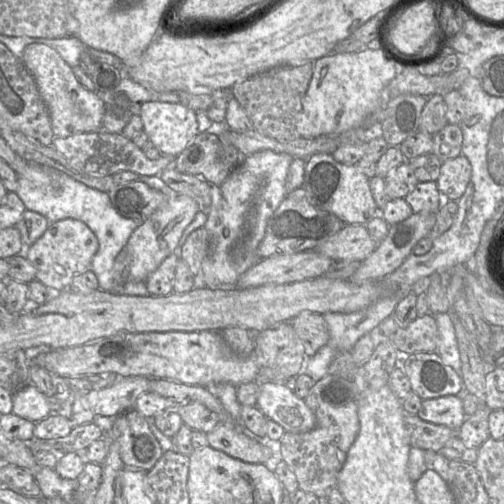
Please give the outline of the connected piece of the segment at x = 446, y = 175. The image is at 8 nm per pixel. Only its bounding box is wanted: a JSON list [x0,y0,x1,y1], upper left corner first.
[436,155,471,201]

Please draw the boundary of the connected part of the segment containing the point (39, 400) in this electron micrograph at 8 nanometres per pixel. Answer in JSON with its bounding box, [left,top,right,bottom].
[12,383,55,423]

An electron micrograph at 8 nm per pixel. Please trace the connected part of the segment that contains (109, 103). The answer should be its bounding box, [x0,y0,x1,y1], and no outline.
[96,76,157,133]

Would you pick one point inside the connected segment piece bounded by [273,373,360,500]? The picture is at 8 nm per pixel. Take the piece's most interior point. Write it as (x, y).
(316, 457)

